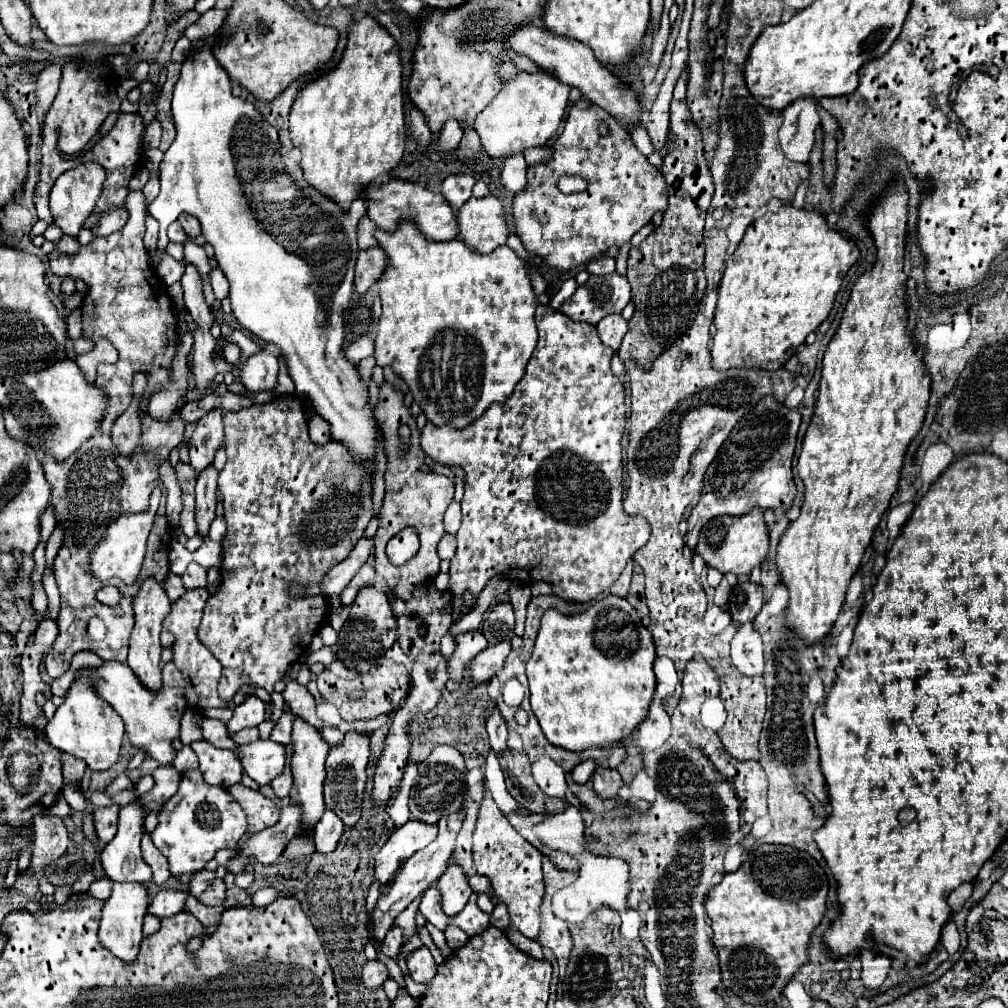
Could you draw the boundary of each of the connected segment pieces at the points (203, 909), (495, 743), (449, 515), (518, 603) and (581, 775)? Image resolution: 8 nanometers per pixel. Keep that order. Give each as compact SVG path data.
M188 896L184 910L190 912L190 914L194 914L202 922L204 934L212 934L216 930L218 922L220 922L220 916L224 912L224 906L204 906L194 896Z
M494 706L488 720L486 720L486 732L488 732L488 738L490 738L490 744L492 744L492 750L496 754L502 754L506 750L506 722L500 714L500 710Z
M452 502L444 514L444 530L448 534L456 534L460 528L460 504Z
M512 582L510 590L508 590L508 596L510 596L510 604L512 604L514 612L516 612L516 636L522 636L522 632L524 632L524 616L526 616L526 604L530 600L530 586L528 584Z
M586 760L586 762L582 762L580 766L576 766L576 768L572 770L572 778L574 778L574 782L584 784L584 782L592 776L594 770L596 770L596 762L594 762L594 760Z

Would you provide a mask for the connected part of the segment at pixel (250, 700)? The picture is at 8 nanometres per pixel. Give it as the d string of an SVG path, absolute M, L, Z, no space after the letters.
M248 696L244 704L234 708L234 716L230 718L228 732L240 732L244 728L254 728L264 722L264 702L256 696Z

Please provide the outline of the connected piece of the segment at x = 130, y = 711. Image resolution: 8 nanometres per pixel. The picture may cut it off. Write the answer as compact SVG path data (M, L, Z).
M106 662L104 666L92 672L94 690L124 718L126 732L128 732L132 746L146 750L160 764L172 764L176 756L176 750L172 748L172 740L178 736L180 720L184 716L182 712L186 708L186 698L184 698L186 684L174 662L168 662L164 666L162 680L164 680L164 688L154 694L146 690L140 680L136 680L136 674L126 664Z

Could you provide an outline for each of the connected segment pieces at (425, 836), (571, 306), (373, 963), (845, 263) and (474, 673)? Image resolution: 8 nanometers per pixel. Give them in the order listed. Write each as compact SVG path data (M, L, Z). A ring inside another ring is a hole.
M408 820L404 826L396 828L374 858L374 880L378 884L386 884L402 862L414 852L426 848L436 834L438 826L430 826L420 820Z
M616 272L606 276L590 276L586 284L578 286L560 312L572 320L598 324L608 314L618 314L630 302L630 284L626 276Z
M370 960L370 962L364 964L362 982L364 982L366 988L378 988L378 986L382 986L388 978L390 978L390 972L388 972L386 964L382 964L380 960Z
M782 206L778 212L766 212L764 216L756 218L754 224L746 230L742 242L738 244L738 248L734 250L734 254L730 256L730 260L726 262L726 268L724 268L724 274L722 274L722 280L720 280L720 290L718 290L718 304L716 304L716 316L714 316L714 326L716 326L716 334L712 338L712 366L716 370L728 370L728 368L762 368L762 370L778 370L782 368L788 358L794 356L796 348L800 344L804 344L806 336L810 332L814 332L830 314L832 306L834 306L834 300L836 300L836 294L840 290L840 284L842 284L842 278L848 274L848 270L852 268L852 264L858 260L860 252L858 248L848 242L840 232L832 230L824 216L818 214L818 212L804 212L802 208L794 208L794 206Z
M496 644L482 650L470 664L470 678L474 686L488 682L504 666L508 654L510 654L510 644Z

